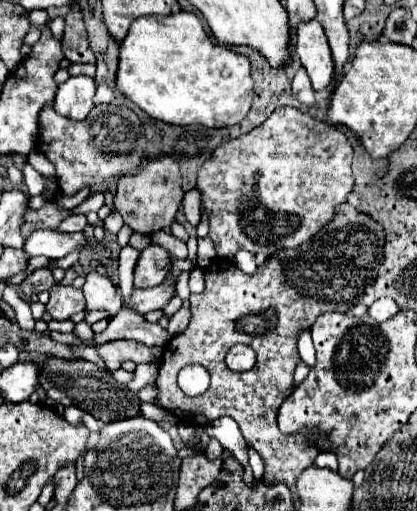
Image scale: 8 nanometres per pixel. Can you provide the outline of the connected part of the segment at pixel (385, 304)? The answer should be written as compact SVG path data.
M379 298L375 300L371 306L369 306L369 310L367 310L367 314L371 316L371 318L375 318L377 322L385 322L385 320L389 320L393 314L397 314L399 312L399 306L391 300L391 298Z

